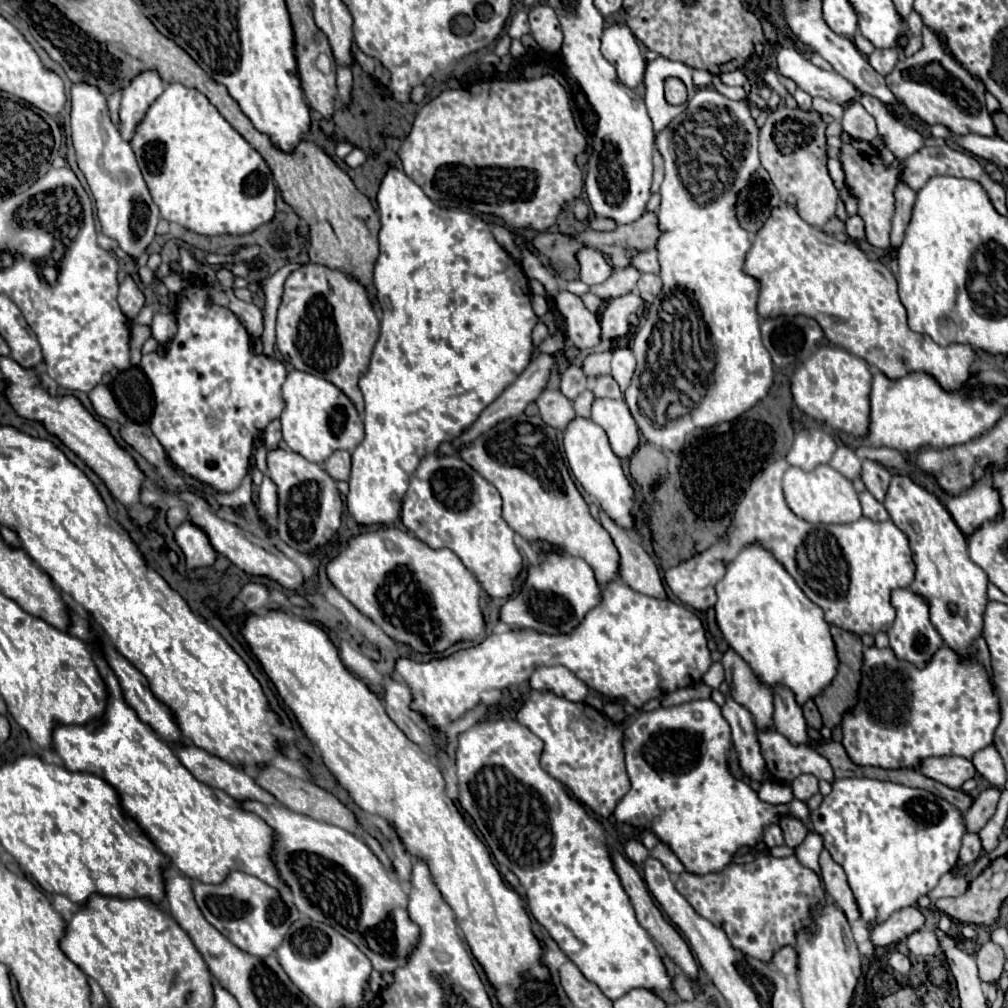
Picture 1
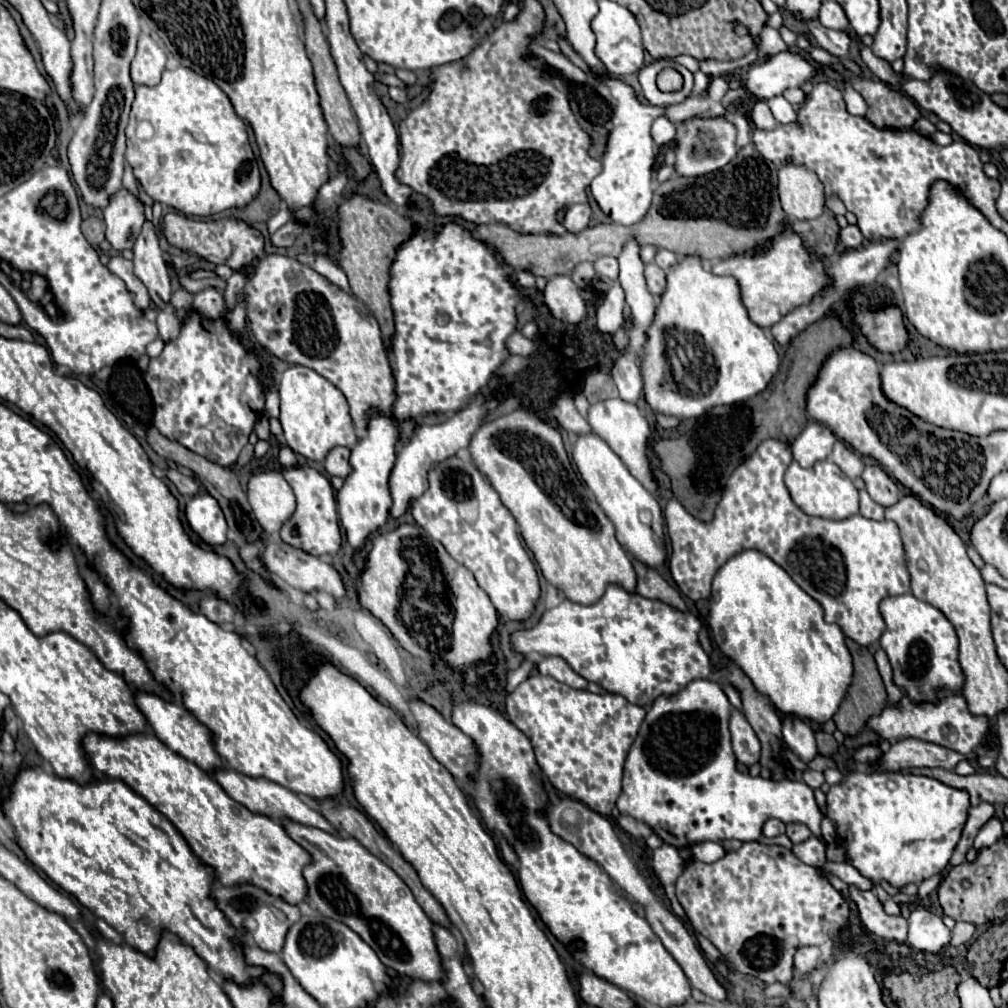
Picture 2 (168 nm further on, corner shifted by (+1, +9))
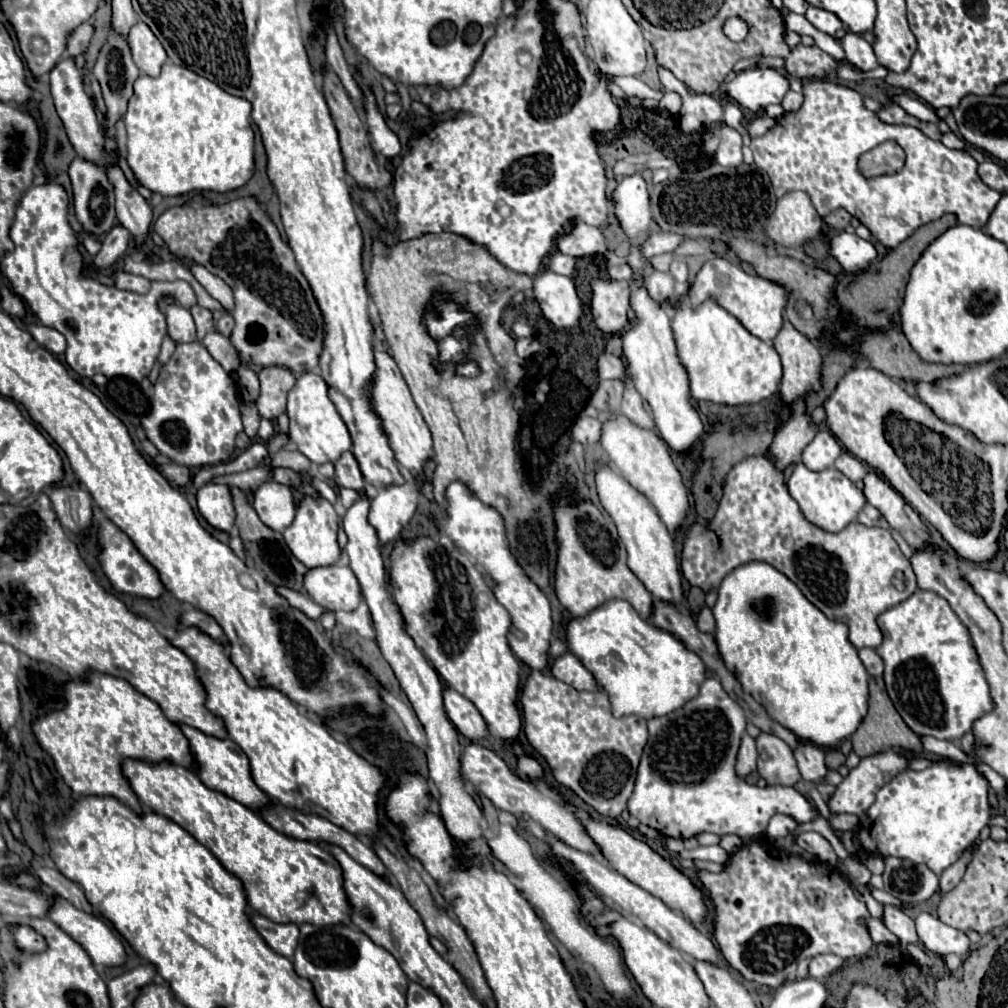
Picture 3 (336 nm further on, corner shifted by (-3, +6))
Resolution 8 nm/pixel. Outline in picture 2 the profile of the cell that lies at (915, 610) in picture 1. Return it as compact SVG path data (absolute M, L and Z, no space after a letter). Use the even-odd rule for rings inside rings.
M912 593L886 597L880 603L886 631L880 645L894 669L894 683L914 701L934 701L938 689L962 689L962 669L958 667L958 637L952 623L936 607L916 599Z

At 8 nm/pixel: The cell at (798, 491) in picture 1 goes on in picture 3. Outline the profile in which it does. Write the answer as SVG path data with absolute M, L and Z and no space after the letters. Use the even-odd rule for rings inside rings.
M800 462L800 464L796 464L796 468L794 468L792 476L788 478L786 486L788 486L790 496L798 502L804 518L808 522L812 522L814 526L818 526L820 530L826 530L826 532L840 532L848 524L856 522L858 512L866 504L866 498L864 498L862 490L858 490L856 484L852 480L848 480L836 468L826 468L826 470L820 470L820 472L812 472Z

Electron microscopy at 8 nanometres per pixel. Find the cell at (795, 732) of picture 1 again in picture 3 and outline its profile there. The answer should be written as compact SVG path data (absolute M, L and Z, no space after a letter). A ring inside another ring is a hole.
M802 742L802 746L798 746L794 750L794 756L798 760L798 770L802 774L802 778L808 784L822 784L828 768L824 764L824 750L810 744L810 742Z

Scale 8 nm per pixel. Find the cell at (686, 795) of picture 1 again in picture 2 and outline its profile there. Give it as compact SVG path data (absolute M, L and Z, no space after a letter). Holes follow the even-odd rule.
M698 679L676 695L660 695L648 709L638 737L628 751L622 793L616 801L620 815L648 823L664 843L676 849L702 841L756 841L762 835L764 821L770 817L782 823L804 823L820 839L822 813L814 805L814 793L806 783L754 779L736 769L728 719L728 697L718 683L708 679Z

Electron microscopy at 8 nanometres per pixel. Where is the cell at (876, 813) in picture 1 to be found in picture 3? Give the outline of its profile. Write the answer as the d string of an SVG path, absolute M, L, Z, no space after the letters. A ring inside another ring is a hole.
M944 758L920 772L900 772L882 786L868 810L868 820L858 824L856 834L866 852L922 862L940 874L978 840L988 820L988 780L972 762L956 764Z

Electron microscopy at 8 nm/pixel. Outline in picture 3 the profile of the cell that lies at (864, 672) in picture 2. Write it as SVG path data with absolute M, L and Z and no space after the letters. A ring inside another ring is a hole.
M870 678L870 708L866 718L862 720L862 726L852 734L852 746L854 752L860 758L874 756L880 752L886 752L890 748L904 748L912 754L920 754L924 750L920 738L906 726L906 722L900 718L900 714L894 710L886 690L884 690L884 680L882 678Z

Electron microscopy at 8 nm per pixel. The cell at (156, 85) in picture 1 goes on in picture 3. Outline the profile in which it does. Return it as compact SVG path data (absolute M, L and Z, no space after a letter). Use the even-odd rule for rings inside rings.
M136 22L128 32L128 44L134 64L146 76L158 76L162 64L166 62L166 52L158 38L144 22Z

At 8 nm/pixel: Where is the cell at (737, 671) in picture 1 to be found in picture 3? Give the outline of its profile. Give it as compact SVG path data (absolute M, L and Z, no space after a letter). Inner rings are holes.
M760 734L756 740L758 748L758 774L768 786L794 786L802 780L792 748L786 746L774 734Z

